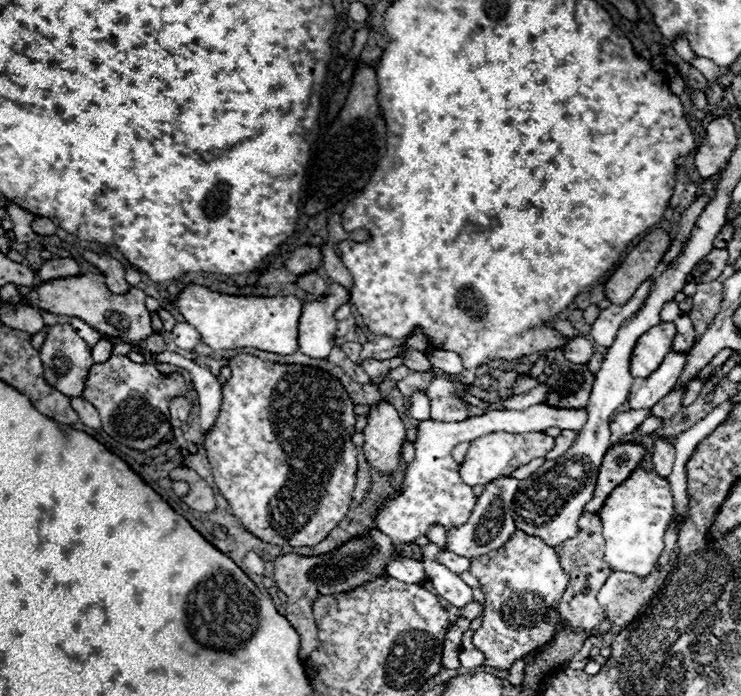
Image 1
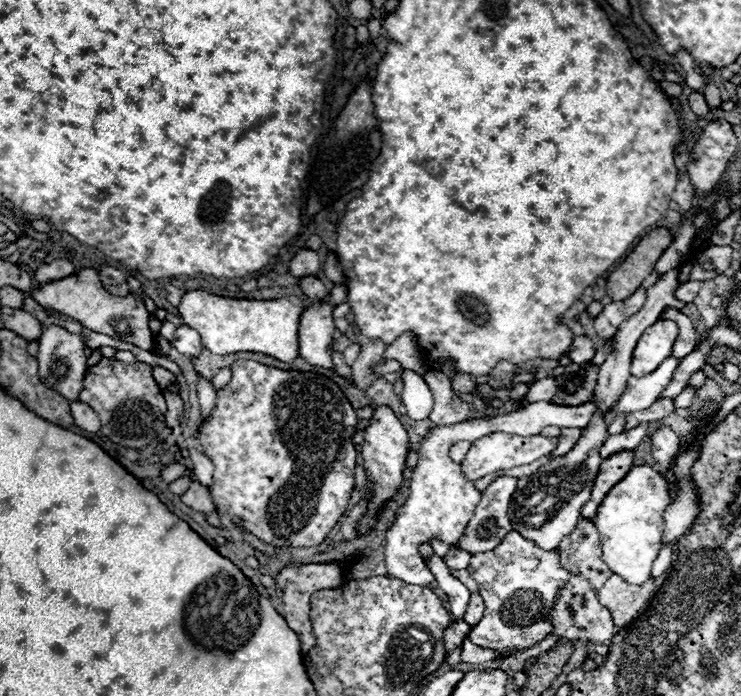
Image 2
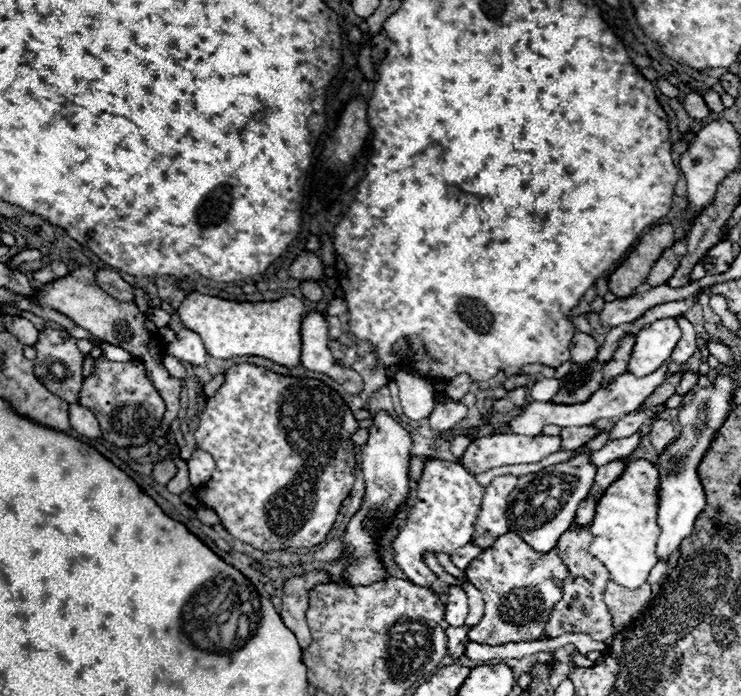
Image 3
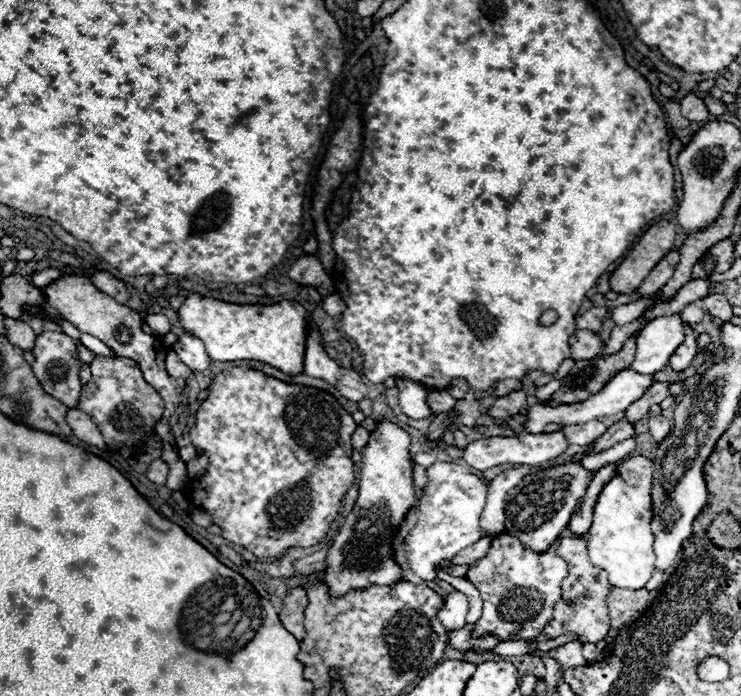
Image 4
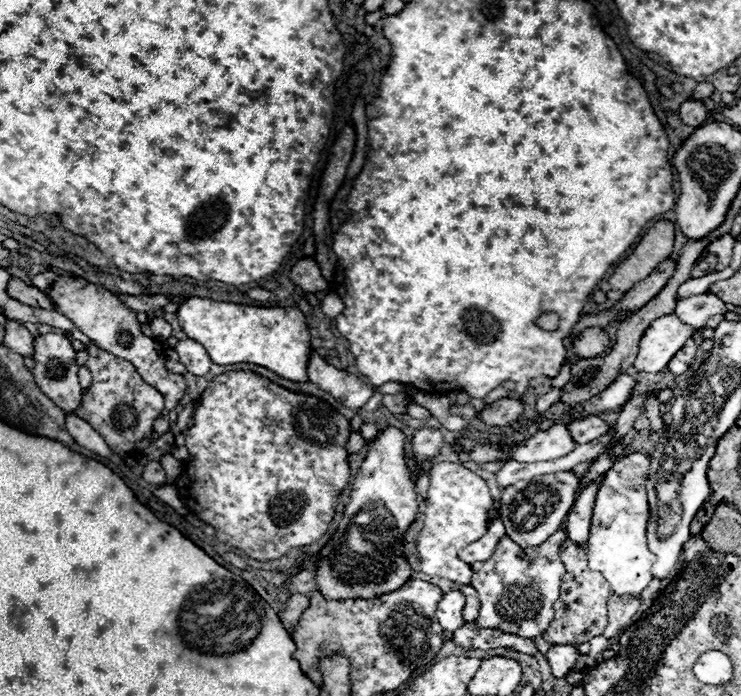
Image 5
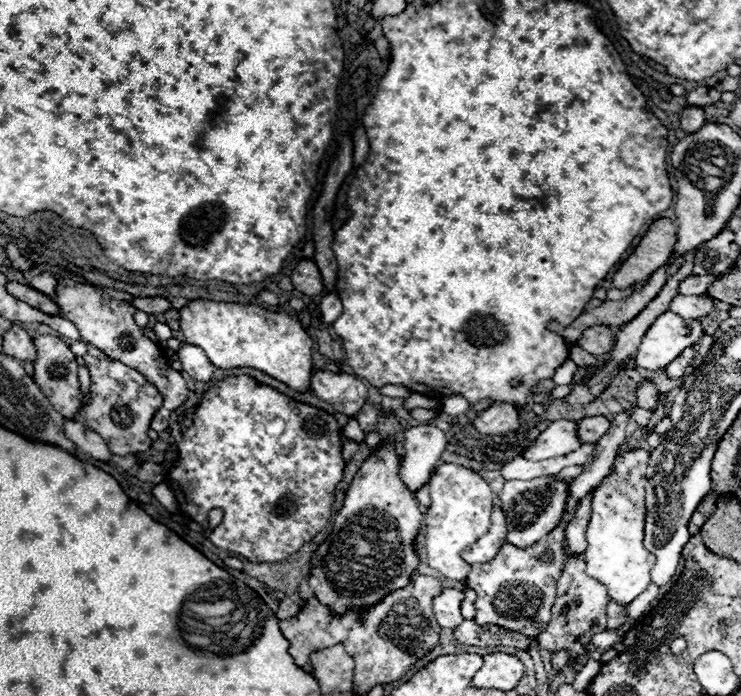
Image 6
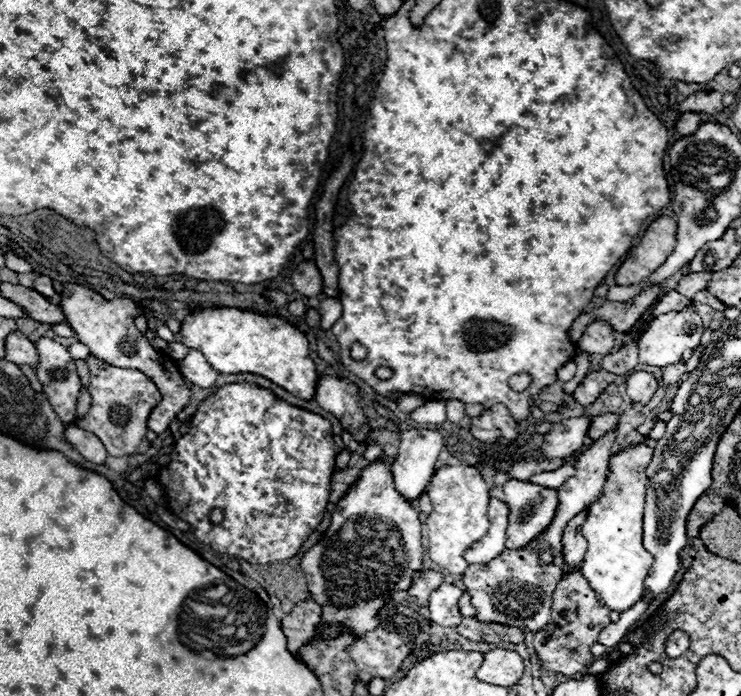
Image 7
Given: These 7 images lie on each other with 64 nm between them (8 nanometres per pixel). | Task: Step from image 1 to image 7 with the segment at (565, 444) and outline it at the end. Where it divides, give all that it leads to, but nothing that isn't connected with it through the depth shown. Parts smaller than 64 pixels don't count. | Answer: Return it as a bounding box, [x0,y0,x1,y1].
[588,414,618,440]

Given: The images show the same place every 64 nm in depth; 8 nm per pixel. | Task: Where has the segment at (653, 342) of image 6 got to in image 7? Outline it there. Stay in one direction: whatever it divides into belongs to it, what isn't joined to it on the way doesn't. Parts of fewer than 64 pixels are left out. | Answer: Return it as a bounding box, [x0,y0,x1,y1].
[638,308,704,368]

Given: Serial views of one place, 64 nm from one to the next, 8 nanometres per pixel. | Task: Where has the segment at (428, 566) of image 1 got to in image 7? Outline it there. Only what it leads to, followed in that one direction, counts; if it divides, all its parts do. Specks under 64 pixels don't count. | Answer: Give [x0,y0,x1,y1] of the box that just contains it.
[430,584,462,627]

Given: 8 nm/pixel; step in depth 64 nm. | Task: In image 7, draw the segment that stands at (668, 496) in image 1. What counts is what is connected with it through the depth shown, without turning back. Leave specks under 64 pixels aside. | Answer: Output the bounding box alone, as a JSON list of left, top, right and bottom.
[582,444,654,610]

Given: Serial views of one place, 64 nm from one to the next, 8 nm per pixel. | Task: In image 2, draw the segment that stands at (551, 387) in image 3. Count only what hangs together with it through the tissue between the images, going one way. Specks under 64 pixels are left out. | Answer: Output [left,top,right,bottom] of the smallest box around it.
[520,378,556,406]

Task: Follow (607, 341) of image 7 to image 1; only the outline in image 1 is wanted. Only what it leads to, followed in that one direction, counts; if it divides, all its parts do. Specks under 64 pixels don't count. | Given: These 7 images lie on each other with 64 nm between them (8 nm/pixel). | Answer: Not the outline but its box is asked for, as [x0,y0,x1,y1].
[564,336,594,364]

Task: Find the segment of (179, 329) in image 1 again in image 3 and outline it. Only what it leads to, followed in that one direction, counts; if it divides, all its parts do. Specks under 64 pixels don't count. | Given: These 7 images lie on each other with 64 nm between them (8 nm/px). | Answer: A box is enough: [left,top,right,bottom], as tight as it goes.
[168,328,206,366]

